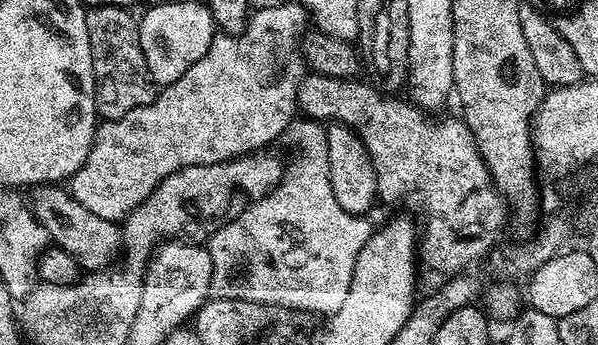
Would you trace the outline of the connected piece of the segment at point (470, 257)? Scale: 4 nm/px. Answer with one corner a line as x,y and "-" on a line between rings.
314,72
308,75
308,78
306,75
299,83
298,109
302,113
304,110
308,119
318,120
323,124
348,126
359,137
373,160
380,203
408,202
423,213
421,237
417,242
422,265
424,262
429,269
436,270
442,276
455,276
474,267
471,265
478,258
485,257
494,248
507,218
509,222
509,210
503,195
491,181
491,173
487,170
485,160
479,155
475,137
471,135
466,122
458,117
432,116
402,97
399,99
395,98
399,96
388,96
370,81
367,83
350,78
334,78

